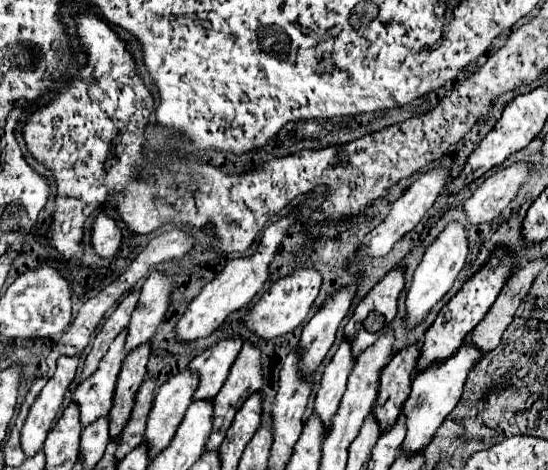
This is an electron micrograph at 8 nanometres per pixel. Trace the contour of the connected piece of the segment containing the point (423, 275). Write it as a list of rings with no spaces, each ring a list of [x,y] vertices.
[[[452,221],[436,237],[436,241],[430,243],[430,247],[426,249],[426,253],[422,257],[422,263],[418,265],[418,269],[414,273],[412,287],[410,287],[408,297],[406,297],[406,311],[408,311],[406,325],[408,327],[414,327],[416,323],[420,323],[426,317],[426,313],[434,307],[434,303],[438,303],[448,293],[448,289],[452,287],[456,275],[464,267],[466,255],[468,255],[468,233],[466,233],[466,227],[462,223],[458,223],[458,221]]]

